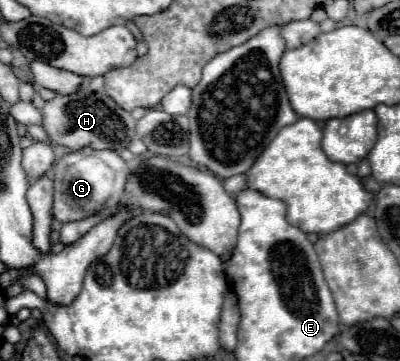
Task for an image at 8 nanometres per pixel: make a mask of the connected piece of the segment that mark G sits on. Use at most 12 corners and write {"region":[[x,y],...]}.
{"region":[[113,150],[55,162],[53,216],[83,220],[123,196],[129,168]]}

